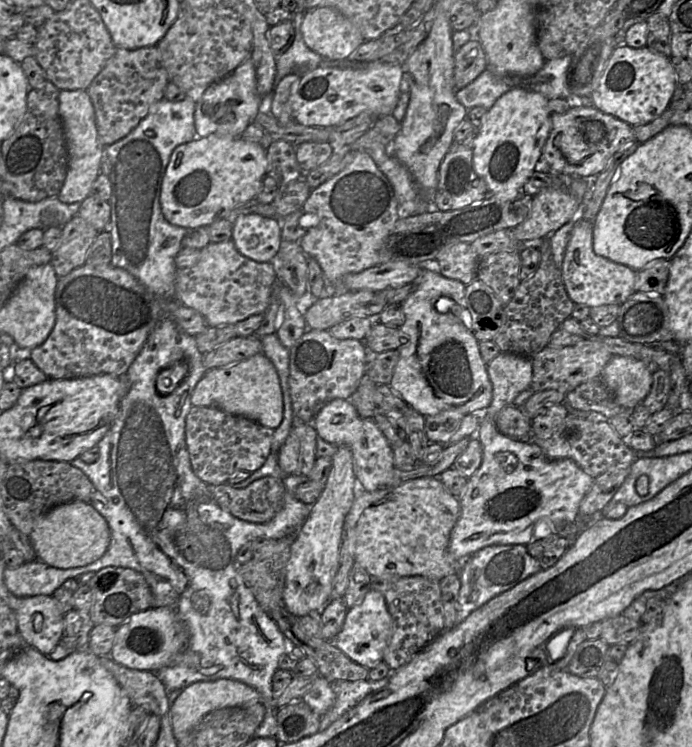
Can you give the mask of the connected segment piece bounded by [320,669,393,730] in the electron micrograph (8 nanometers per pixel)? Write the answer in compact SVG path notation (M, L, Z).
M390 669L385 678L377 681L366 679L330 682L336 693L336 700L332 708L321 717L320 730L326 729L334 721L360 703L366 696L384 688L389 683L392 675L393 671Z

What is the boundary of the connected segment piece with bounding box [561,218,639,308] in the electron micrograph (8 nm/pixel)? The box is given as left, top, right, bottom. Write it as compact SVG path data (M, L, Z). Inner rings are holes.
M582 218L577 219L561 267L563 283L573 303L590 308L607 304L622 305L636 291L637 272L626 265L596 255L593 250L593 225Z

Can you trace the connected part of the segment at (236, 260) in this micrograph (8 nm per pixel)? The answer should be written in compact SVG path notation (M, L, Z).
M232 239L210 242L200 249L200 257L193 266L178 269L175 300L198 311L209 326L235 324L251 315L264 314L276 282L271 262L257 262L242 255Z

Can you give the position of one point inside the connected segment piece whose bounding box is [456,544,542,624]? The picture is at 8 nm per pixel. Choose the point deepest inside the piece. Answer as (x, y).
(489, 572)

